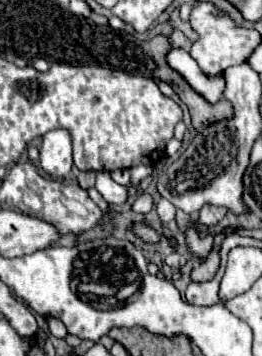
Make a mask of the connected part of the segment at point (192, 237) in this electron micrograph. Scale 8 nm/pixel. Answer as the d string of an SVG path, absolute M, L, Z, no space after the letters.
M189 228L187 230L187 244L189 244L189 250L197 256L207 256L211 252L211 246L213 246L213 238L211 236L205 236L201 238L195 228Z

